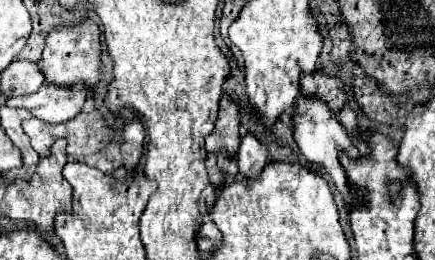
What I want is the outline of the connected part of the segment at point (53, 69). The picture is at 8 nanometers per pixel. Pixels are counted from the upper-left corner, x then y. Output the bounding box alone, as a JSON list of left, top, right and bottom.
[42,21,102,89]

